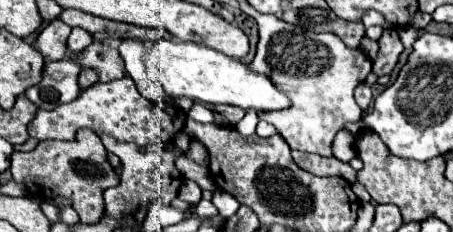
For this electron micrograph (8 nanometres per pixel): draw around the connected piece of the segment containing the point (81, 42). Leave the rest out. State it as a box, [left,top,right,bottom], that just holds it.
[68,28,92,54]

